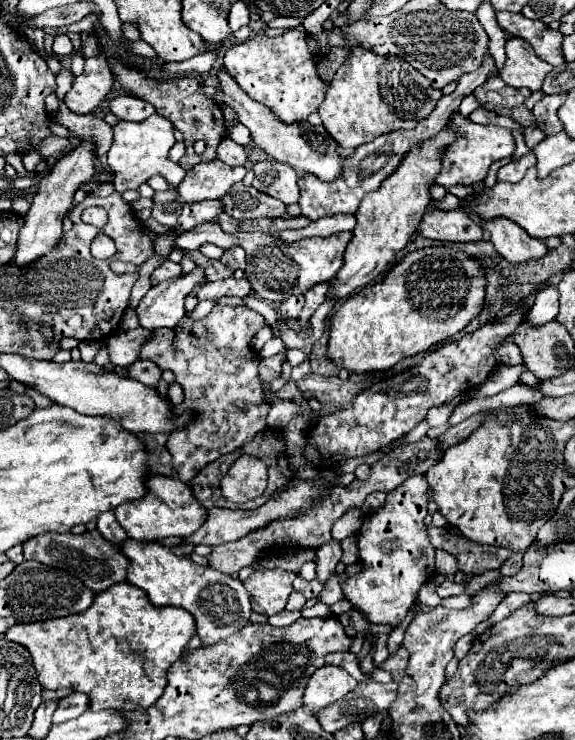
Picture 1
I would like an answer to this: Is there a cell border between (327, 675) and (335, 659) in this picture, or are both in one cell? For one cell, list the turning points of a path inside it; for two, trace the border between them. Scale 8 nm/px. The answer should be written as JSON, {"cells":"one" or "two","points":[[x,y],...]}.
{"cells":"two","points":[[325,664],[343,668],[359,683]]}

